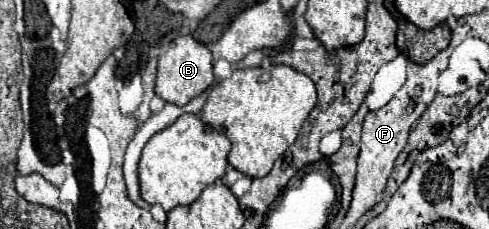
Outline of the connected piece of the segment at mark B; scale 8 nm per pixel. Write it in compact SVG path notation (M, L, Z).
M192 35L180 36L174 39L158 59L156 71L156 95L172 105L186 105L202 91L206 91L214 83L212 73L212 53L206 45L192 39Z

